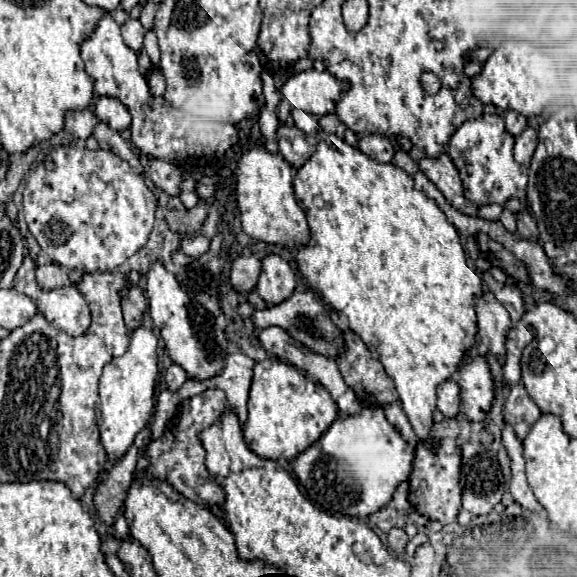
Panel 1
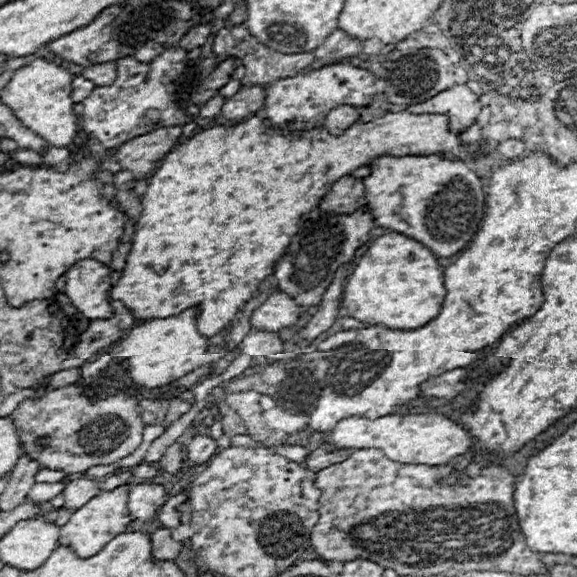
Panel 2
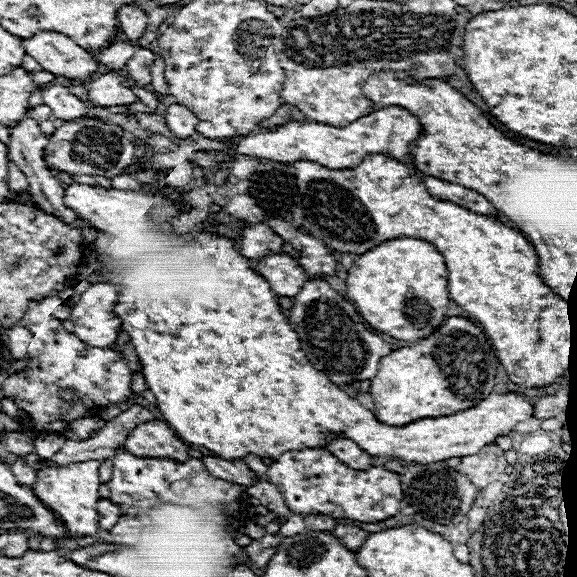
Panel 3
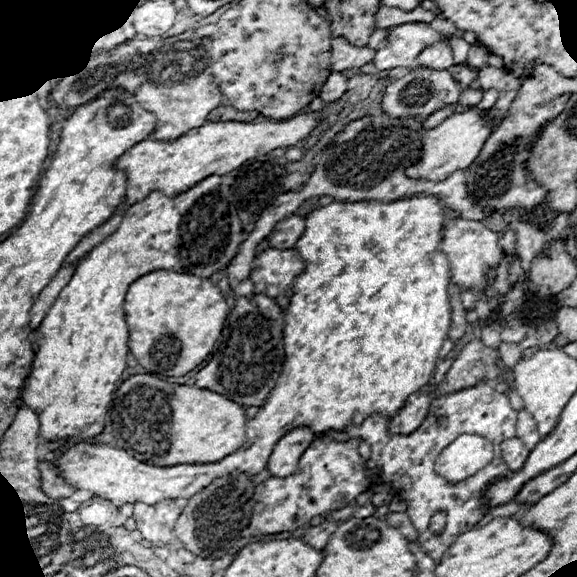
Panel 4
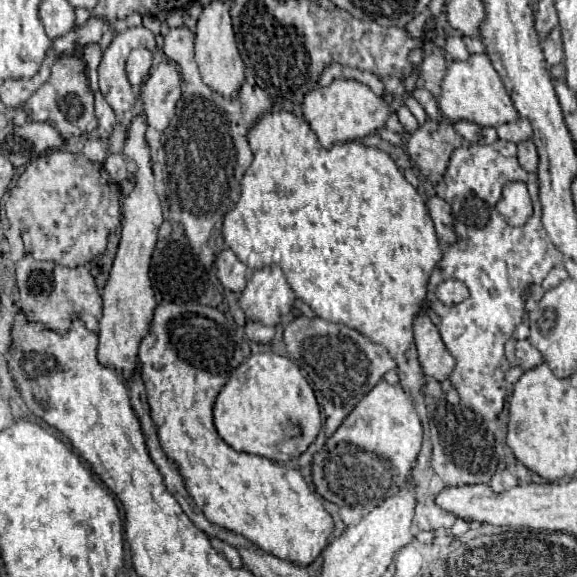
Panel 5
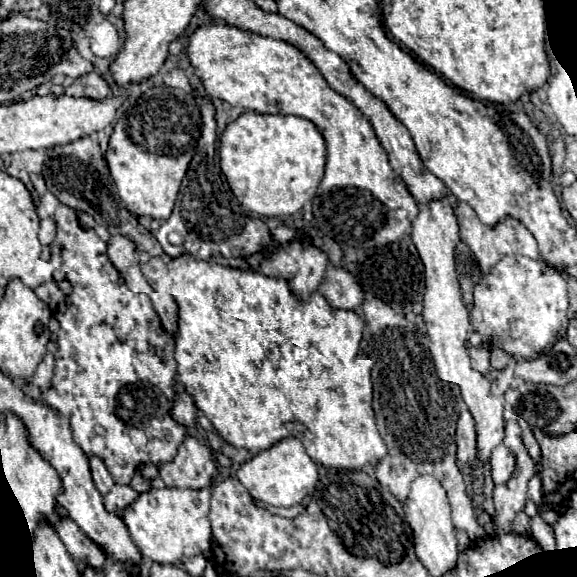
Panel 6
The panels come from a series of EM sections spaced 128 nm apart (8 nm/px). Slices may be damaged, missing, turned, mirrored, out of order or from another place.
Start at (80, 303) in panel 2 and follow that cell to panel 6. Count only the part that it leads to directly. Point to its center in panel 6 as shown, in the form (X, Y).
(281, 474)

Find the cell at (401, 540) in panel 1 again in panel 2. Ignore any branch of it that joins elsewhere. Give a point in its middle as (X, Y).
(511, 148)

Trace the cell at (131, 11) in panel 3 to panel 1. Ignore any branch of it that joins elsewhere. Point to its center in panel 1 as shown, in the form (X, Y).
(81, 124)

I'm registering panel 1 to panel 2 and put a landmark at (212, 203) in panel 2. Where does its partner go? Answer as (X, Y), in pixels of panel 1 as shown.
(391, 248)

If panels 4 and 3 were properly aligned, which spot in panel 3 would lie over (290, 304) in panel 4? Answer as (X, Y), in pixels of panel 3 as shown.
(285, 311)

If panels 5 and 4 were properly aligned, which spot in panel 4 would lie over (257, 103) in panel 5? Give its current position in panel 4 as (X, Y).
(444, 182)

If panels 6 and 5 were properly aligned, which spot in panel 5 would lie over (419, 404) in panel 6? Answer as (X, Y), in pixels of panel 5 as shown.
(198, 151)

